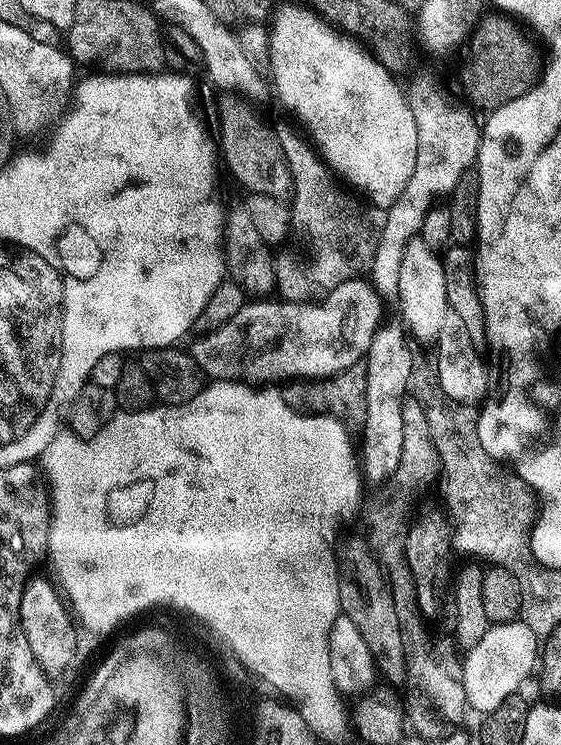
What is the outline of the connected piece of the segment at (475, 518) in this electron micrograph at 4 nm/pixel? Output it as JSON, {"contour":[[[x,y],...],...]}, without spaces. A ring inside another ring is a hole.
{"contour":[[[435,375],[422,377],[418,384],[419,380],[414,395],[424,407],[432,445],[440,459],[439,475],[442,480],[444,476],[444,500],[454,521],[453,549],[457,553],[465,552],[468,558],[479,558],[493,565],[508,556],[508,564],[512,564],[512,560],[516,560],[516,552],[520,552],[520,544],[524,544],[524,521],[527,520],[524,506],[530,502],[529,487],[515,472],[483,450],[476,436],[478,412],[473,405],[451,400],[440,389]],[[500,548],[508,548],[508,552],[500,552]]]}

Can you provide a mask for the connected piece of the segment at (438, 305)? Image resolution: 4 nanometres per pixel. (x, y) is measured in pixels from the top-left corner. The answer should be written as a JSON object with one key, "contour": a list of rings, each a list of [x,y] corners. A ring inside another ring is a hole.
{"contour":[[[417,238],[410,241],[398,266],[398,290],[395,295],[395,299],[400,300],[400,312],[404,315],[403,327],[409,333],[412,331],[418,339],[428,342],[436,341],[438,330],[442,330],[442,322],[446,322],[450,311],[446,294],[445,261],[436,256],[439,256],[437,249],[430,247],[425,240]]]}

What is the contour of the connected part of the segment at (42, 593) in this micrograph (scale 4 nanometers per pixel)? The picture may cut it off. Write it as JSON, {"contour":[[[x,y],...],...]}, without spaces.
{"contour":[[[36,576],[25,583],[20,603],[20,625],[26,634],[26,642],[30,642],[30,650],[34,650],[34,658],[40,663],[42,670],[48,677],[56,678],[59,672],[64,672],[71,666],[72,659],[76,656],[77,625],[57,585],[49,580]]]}

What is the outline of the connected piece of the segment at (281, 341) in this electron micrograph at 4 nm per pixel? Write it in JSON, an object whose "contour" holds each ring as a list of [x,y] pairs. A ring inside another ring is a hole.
{"contour":[[[357,278],[342,282],[329,296],[315,303],[293,301],[252,300],[246,302],[230,321],[214,331],[201,333],[188,353],[209,379],[235,380],[251,384],[274,384],[284,380],[331,377],[340,372],[355,369],[356,363],[368,355],[372,340],[381,331],[380,319],[384,316],[384,304],[379,292],[367,279]]]}

